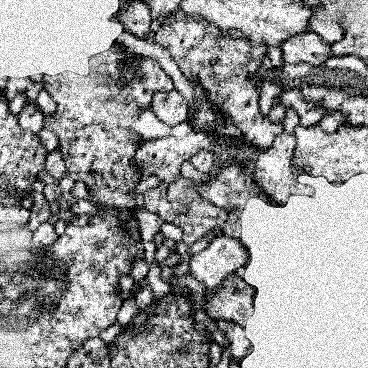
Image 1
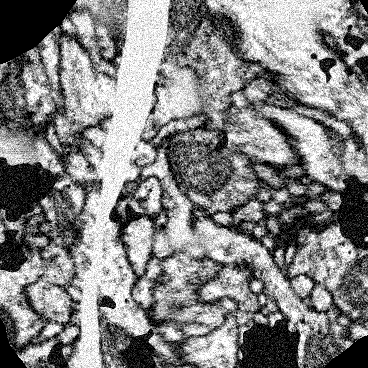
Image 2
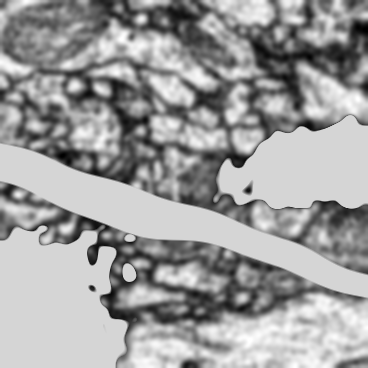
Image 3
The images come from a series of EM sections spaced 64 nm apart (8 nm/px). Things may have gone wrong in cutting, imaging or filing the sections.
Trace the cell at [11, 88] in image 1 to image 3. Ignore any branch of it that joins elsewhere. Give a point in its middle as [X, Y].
[98, 130]

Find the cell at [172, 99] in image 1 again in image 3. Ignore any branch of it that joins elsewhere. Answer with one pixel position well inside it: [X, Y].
[172, 90]

